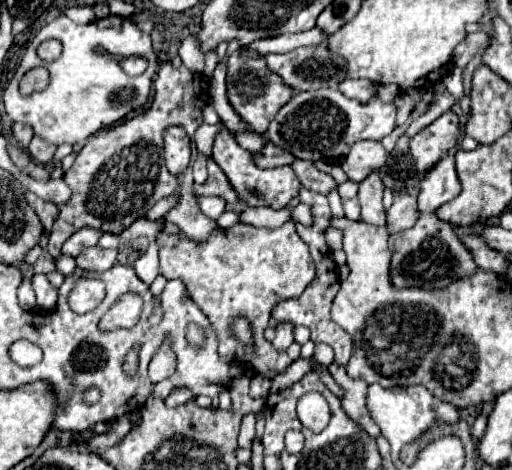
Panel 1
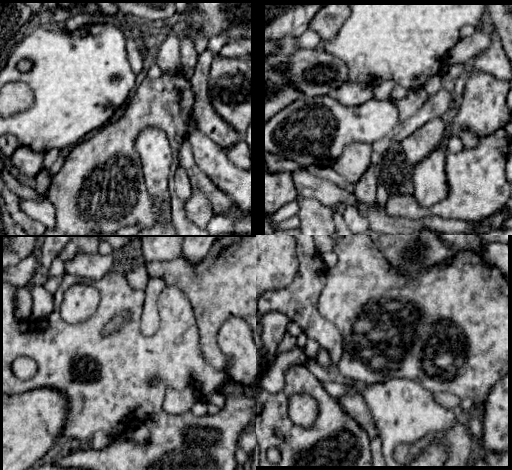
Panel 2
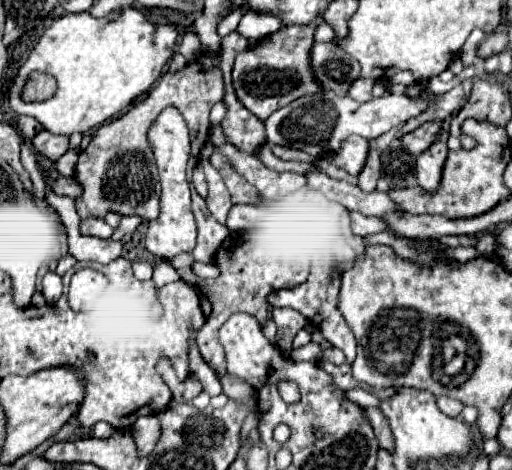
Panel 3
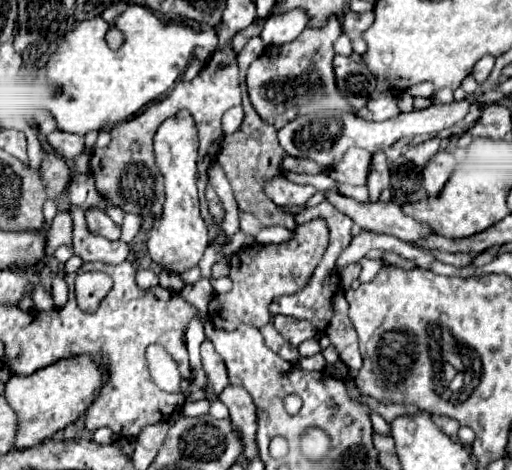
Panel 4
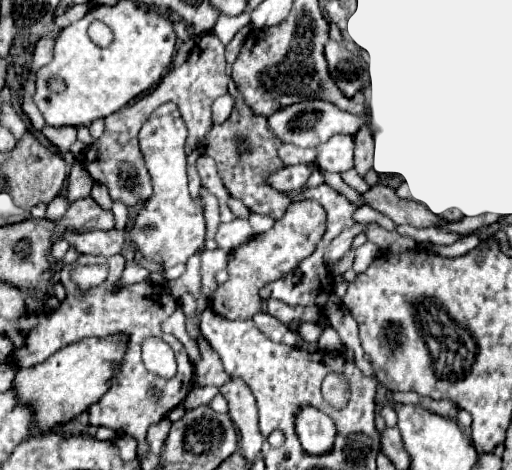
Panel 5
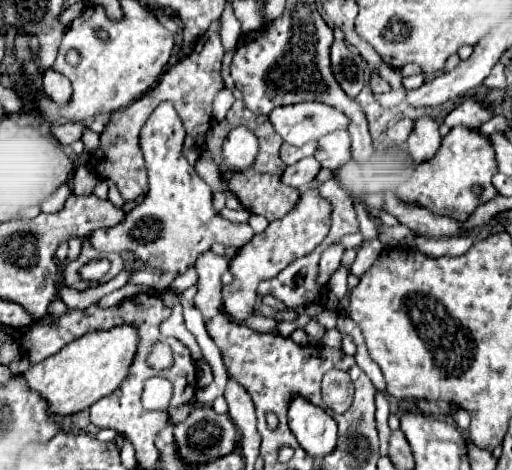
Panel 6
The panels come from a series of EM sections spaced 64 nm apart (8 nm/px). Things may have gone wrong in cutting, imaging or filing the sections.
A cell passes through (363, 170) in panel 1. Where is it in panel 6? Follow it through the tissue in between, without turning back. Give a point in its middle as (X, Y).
(333, 152)

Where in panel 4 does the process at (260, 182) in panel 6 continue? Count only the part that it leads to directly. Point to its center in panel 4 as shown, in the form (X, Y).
(253, 154)

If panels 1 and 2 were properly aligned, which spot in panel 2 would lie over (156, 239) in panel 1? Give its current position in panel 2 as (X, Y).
(148, 248)

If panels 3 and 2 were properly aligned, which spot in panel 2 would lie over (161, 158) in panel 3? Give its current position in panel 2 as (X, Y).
(142, 168)

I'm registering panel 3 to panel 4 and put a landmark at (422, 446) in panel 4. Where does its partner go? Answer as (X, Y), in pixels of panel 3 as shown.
(423, 429)

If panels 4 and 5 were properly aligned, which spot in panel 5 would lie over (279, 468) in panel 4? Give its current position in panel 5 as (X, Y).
(281, 457)

